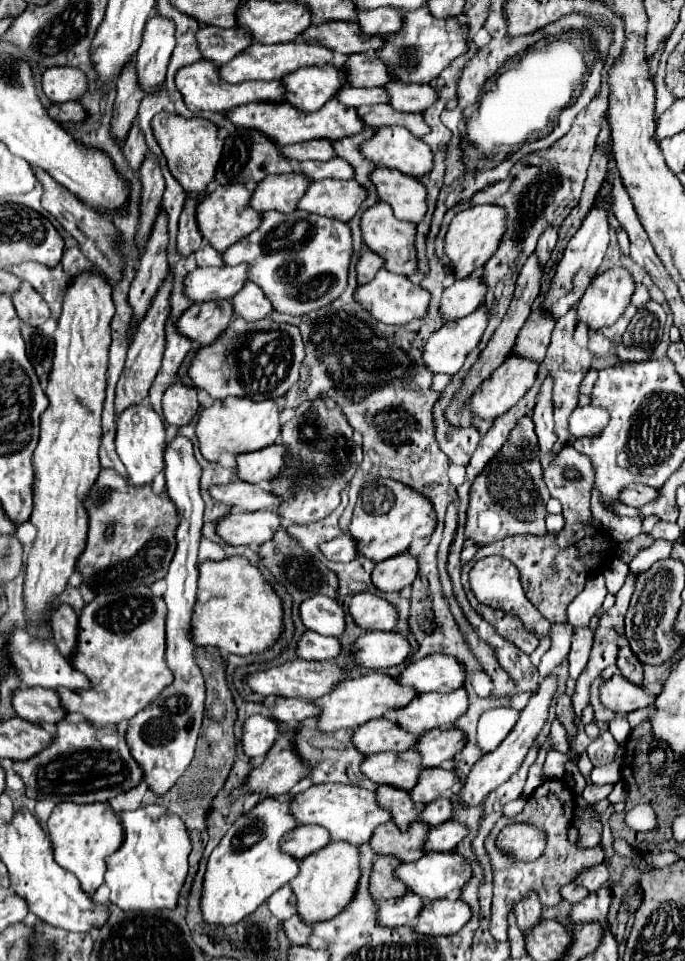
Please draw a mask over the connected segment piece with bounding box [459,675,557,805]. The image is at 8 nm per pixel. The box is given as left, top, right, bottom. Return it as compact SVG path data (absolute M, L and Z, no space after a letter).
M547 675L541 683L539 683L539 691L531 697L531 701L527 703L527 707L521 711L521 717L517 721L517 725L513 727L513 731L501 741L501 745L497 749L493 749L491 753L485 753L471 769L469 777L467 777L467 783L465 787L459 791L459 799L467 805L477 805L481 803L487 793L491 793L493 789L497 789L501 783L505 783L519 767L521 767L521 761L527 757L531 745L535 743L537 735L541 733L543 725L547 723L547 717L549 717L549 707L551 707L551 701L553 697L557 695L557 677L555 675Z

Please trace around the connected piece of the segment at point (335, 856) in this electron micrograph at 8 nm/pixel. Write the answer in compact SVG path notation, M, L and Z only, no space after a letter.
M335 841L301 861L299 875L289 883L297 897L297 909L301 917L293 915L291 919L285 921L285 933L293 945L307 945L313 933L311 925L337 917L337 913L341 913L341 909L345 909L345 905L353 901L353 893L357 893L359 881L359 857L361 855L357 847L345 841Z

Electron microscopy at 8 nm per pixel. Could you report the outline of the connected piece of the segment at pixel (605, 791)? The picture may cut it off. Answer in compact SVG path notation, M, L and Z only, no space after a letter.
M587 785L587 789L583 791L583 799L593 805L593 803L597 803L597 801L601 801L601 799L607 799L611 791L613 791L613 785L601 785L601 787L597 787L597 785Z

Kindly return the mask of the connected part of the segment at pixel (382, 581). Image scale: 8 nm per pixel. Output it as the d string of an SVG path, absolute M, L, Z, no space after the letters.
M403 553L391 559L385 559L373 569L373 583L381 591L401 591L415 581L419 573L419 561L411 553Z

